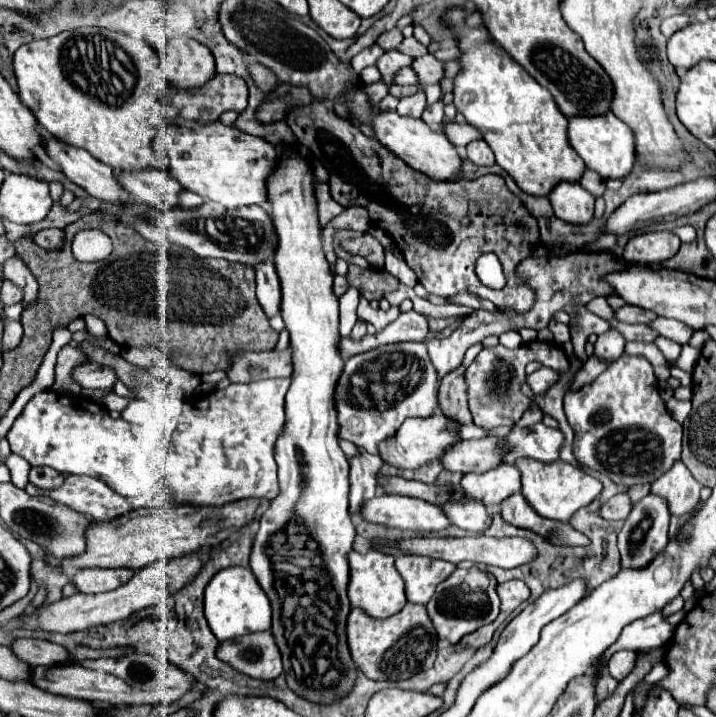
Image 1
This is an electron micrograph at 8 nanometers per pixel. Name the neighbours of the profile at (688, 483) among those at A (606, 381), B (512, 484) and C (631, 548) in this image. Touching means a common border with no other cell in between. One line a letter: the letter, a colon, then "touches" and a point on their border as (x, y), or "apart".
A: touches (666, 472)
B: apart
C: touches (662, 499)

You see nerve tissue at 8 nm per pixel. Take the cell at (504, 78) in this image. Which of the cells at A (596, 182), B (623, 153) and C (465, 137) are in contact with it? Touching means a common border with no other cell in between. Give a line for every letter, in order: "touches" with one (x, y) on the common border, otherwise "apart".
A: touches (585, 187)
B: touches (572, 147)
C: touches (475, 126)

